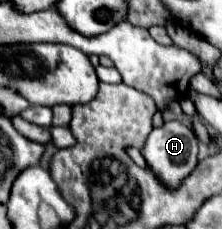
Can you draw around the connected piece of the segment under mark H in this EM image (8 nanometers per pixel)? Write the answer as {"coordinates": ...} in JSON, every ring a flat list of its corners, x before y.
{"coordinates":[[165,121,159,129,153,129,145,141,145,145,141,147,141,155,147,161,147,167,151,169,151,173,163,181,163,185,167,185,169,189,179,189,181,183,185,181,185,177,189,177,189,173,197,167,197,137,195,133,179,123,179,121]]}

